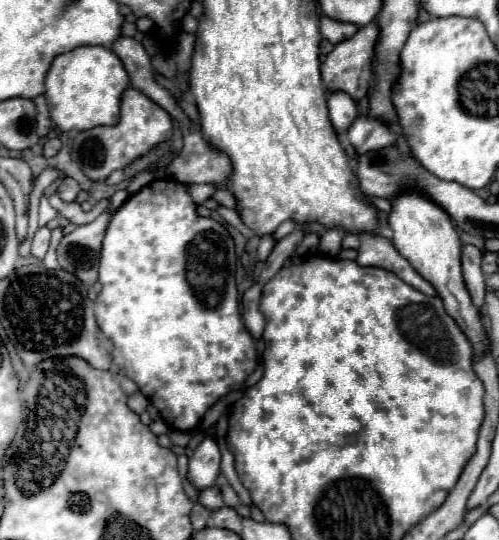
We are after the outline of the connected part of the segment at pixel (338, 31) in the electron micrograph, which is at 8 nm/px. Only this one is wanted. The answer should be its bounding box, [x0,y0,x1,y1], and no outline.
[321,16,359,44]

